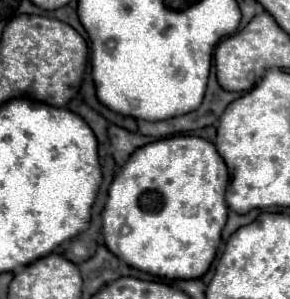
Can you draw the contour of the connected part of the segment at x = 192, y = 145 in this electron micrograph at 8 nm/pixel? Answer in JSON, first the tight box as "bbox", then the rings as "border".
{"bbox":[101,136,229,280],"border":[[[173,136],[149,142],[137,148],[109,186],[109,198],[101,212],[103,238],[107,248],[129,266],[169,280],[201,278],[221,242],[221,230],[227,222],[225,188],[229,174],[217,148],[199,136]]]}

